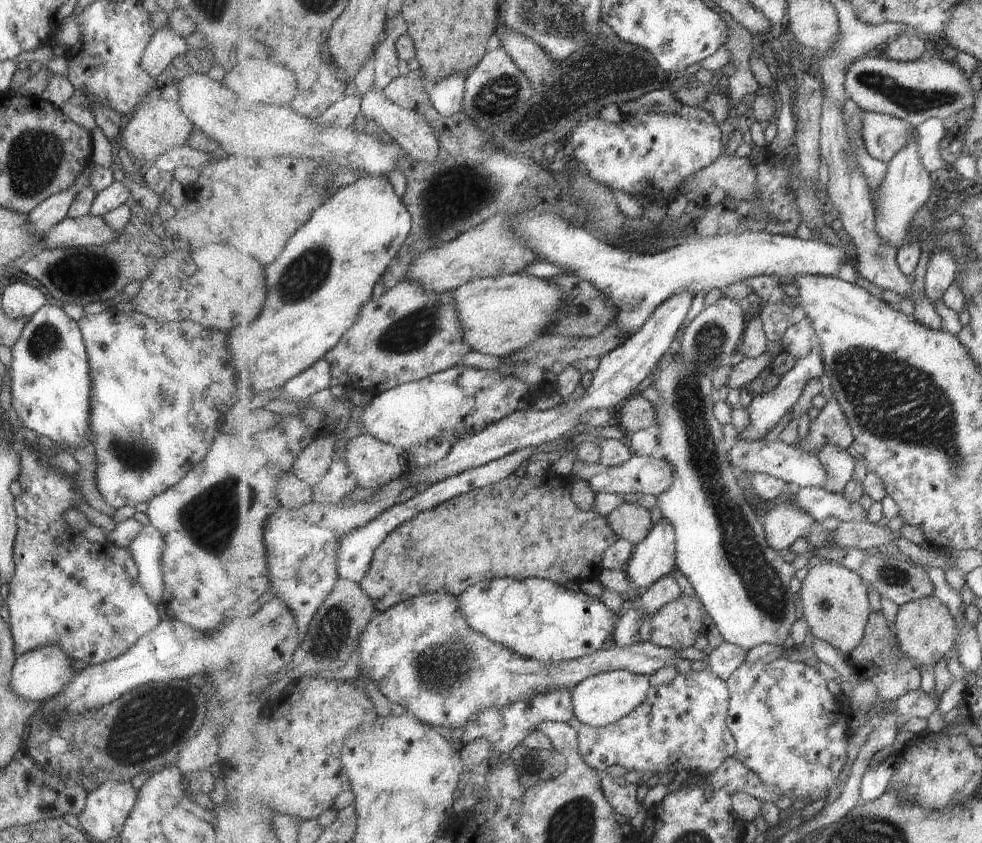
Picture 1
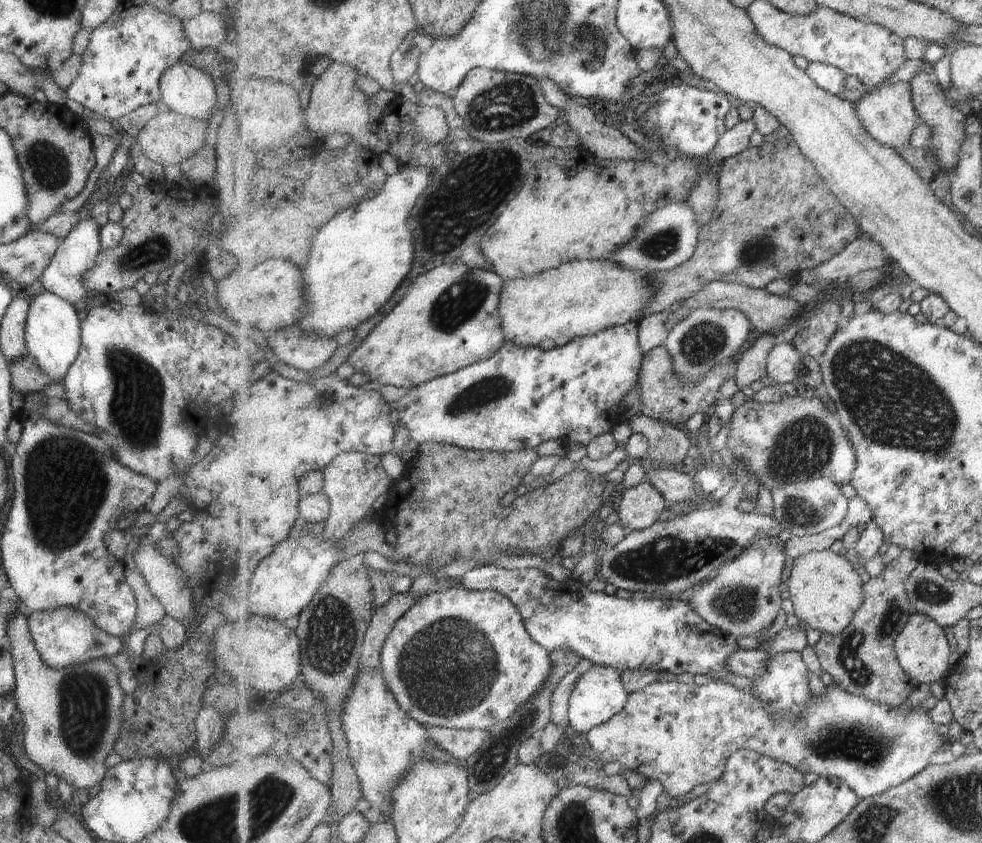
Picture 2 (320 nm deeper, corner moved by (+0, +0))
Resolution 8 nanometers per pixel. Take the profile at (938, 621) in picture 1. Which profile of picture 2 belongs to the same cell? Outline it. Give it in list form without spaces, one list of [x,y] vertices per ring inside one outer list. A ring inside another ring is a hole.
[[[912,612],[909,622],[896,640],[896,653],[900,665],[919,683],[931,684],[943,681],[951,667],[949,665],[951,652],[951,644],[947,642],[943,627],[931,617],[915,612]]]

